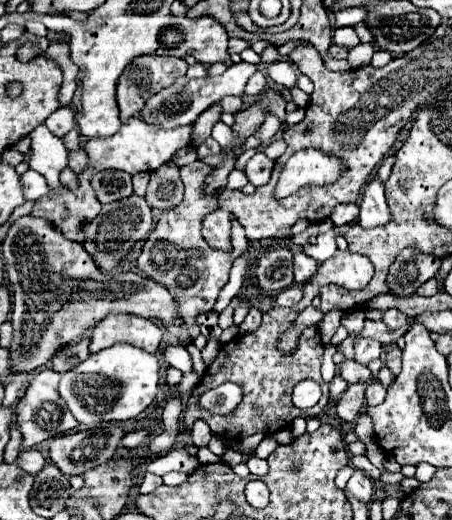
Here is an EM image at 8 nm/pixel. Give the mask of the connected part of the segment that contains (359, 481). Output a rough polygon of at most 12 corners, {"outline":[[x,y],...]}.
{"outline":[[355,470],[347,492],[367,504],[373,496],[373,480]]}

